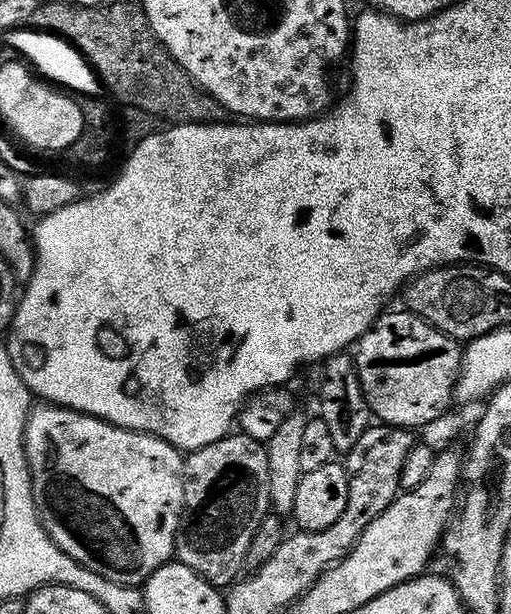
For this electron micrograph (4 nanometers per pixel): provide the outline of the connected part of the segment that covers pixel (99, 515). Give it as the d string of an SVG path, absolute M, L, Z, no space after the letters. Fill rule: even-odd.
M54 402L39 403L31 411L25 429L26 443L24 447L28 461L28 472L34 475L32 499L46 531L49 532L50 537L59 548L74 558L76 563L83 564L88 570L120 585L145 585L153 572L171 563L172 557L175 555L174 539L178 537L178 527L182 525L182 513L186 506L184 456L179 449L174 448L167 440L162 440L158 436L148 436L145 432L127 432L125 428L116 428L114 425L106 423L105 419L87 416L82 412L74 412L71 408L59 408Z

